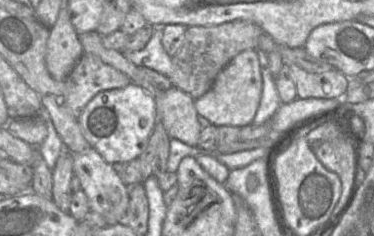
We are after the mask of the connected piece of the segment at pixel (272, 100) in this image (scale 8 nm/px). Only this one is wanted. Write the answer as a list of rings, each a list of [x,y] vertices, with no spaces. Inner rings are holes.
[[[258,48],[257,54],[263,78],[263,92],[258,111],[252,124],[259,126],[271,119],[280,108],[282,102],[278,95],[275,78],[270,71],[268,53]]]

